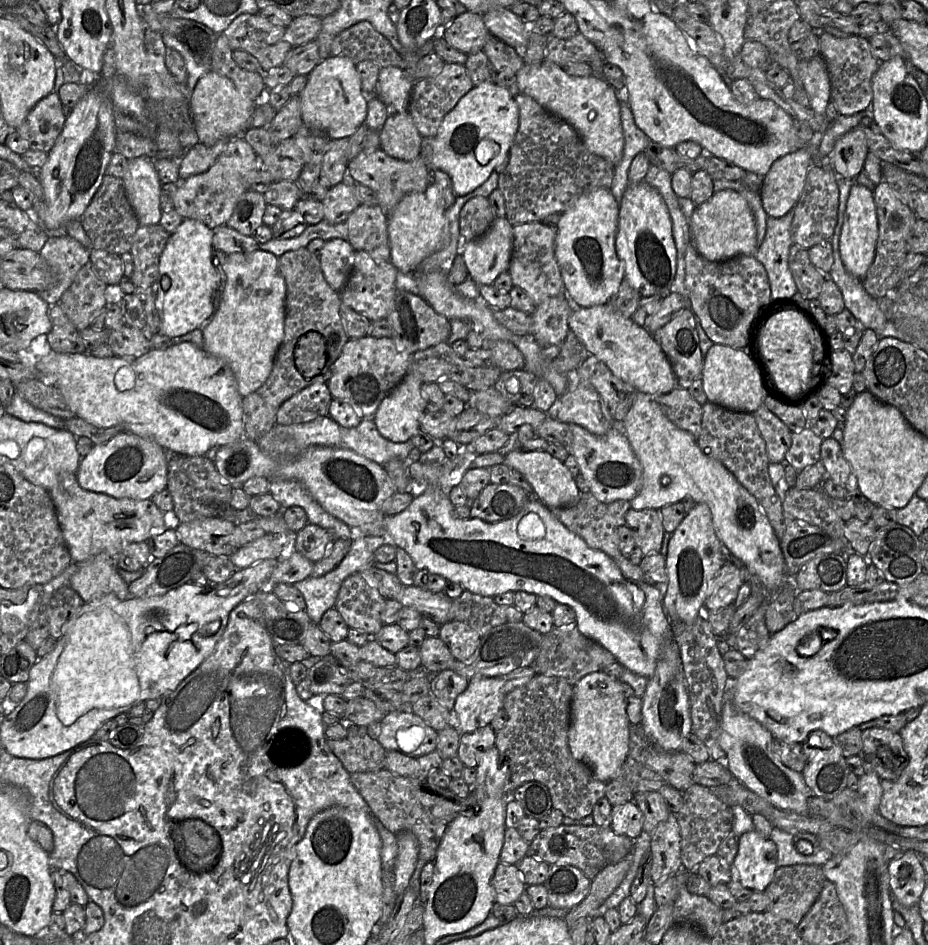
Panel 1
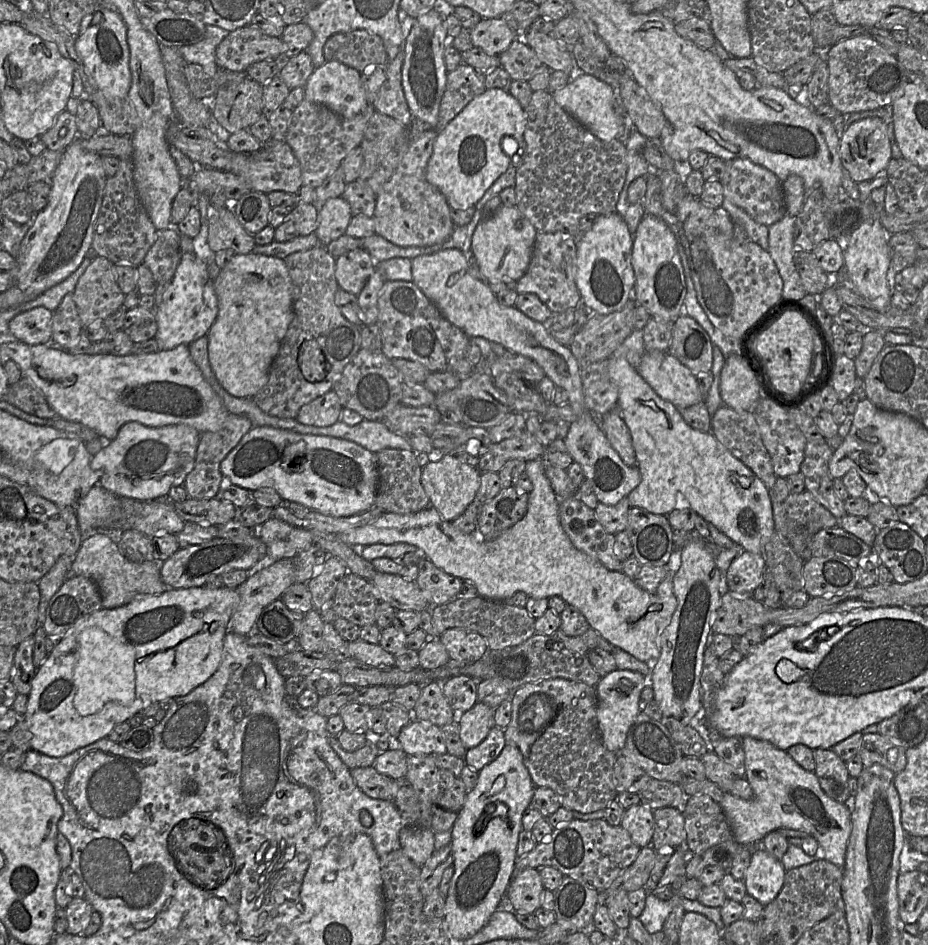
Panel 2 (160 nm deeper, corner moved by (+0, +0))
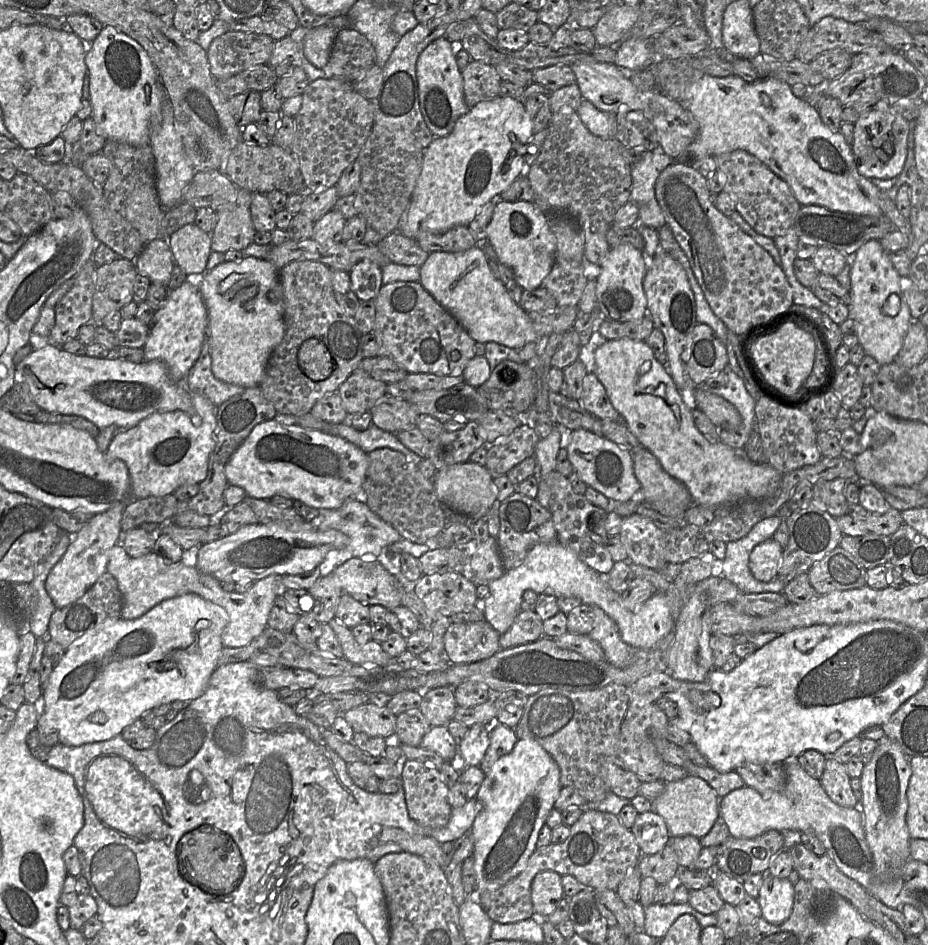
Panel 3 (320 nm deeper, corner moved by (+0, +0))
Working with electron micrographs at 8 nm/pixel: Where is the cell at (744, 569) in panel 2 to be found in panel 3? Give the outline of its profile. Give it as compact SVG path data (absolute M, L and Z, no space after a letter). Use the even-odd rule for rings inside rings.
M772 538L754 547L749 558L753 576L762 582L777 578L784 548Z

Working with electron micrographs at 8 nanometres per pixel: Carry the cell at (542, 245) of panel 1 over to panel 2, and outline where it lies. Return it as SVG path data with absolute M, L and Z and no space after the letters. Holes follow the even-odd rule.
M538 232L528 269L516 282L517 293L536 294L552 312L575 309L581 303L575 281L577 242L573 236L565 232Z

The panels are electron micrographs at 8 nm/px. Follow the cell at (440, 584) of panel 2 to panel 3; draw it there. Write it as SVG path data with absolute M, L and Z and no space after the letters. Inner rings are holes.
M445 572L430 575L423 574L414 583L414 592L434 621L442 616L471 611L478 604L476 587L472 581L460 573Z

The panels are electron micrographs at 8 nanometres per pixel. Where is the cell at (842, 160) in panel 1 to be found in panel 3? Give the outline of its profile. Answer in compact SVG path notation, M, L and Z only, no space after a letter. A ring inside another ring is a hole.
M873 110L864 113L854 124L852 158L858 173L867 178L890 179L903 170L907 153L911 122L895 110Z

